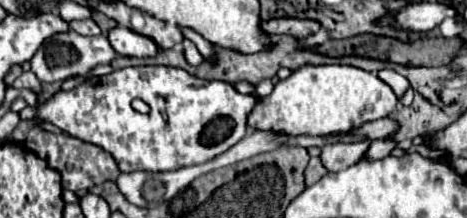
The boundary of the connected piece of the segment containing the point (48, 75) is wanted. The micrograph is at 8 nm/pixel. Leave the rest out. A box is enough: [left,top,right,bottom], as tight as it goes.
[30,31,118,83]

